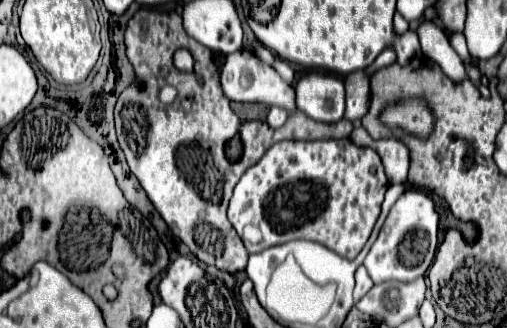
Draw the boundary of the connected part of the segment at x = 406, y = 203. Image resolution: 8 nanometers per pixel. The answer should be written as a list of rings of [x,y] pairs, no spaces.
[[[406,189],[392,205],[378,239],[374,241],[370,253],[364,259],[364,267],[368,269],[372,281],[374,283],[392,279],[414,281],[416,277],[422,277],[434,259],[438,243],[436,233],[438,233],[438,213],[434,201],[424,191]]]

